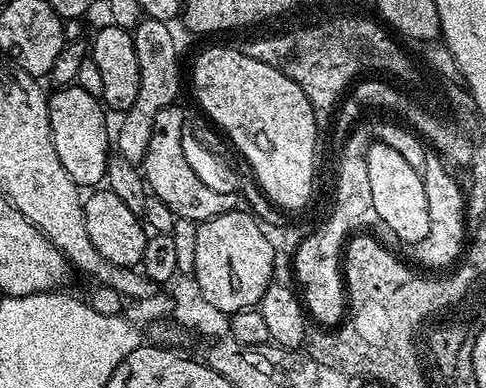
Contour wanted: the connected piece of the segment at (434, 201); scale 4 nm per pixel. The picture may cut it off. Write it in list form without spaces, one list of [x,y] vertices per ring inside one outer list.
[[[431,151],[428,154],[428,157],[423,161],[423,165],[421,161],[421,172],[425,183],[425,199],[429,199],[429,235],[425,235],[425,239],[421,239],[416,245],[410,246],[409,252],[411,252],[412,257],[410,257],[410,260],[424,270],[443,271],[454,266],[464,252],[463,227],[465,228],[465,213],[460,206],[459,209],[455,206],[458,201],[459,204],[461,201],[460,182],[448,172],[438,153]]]

